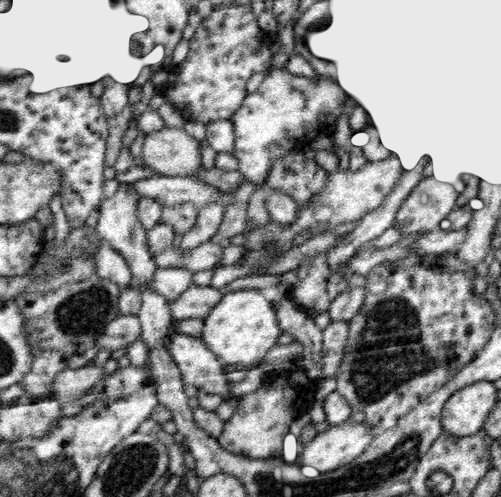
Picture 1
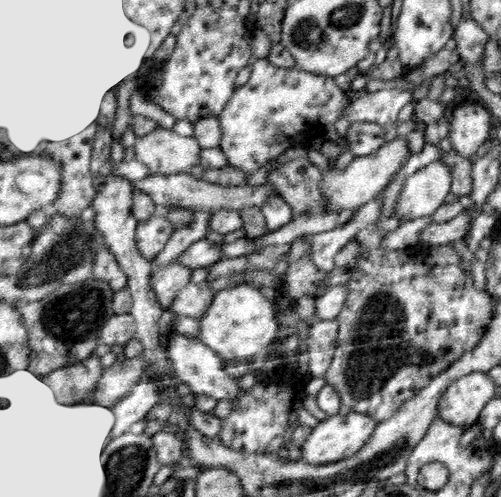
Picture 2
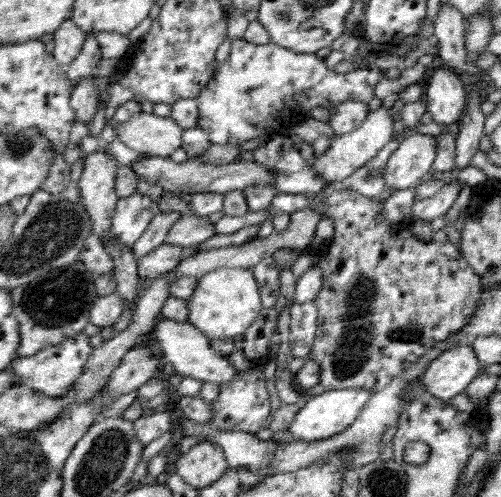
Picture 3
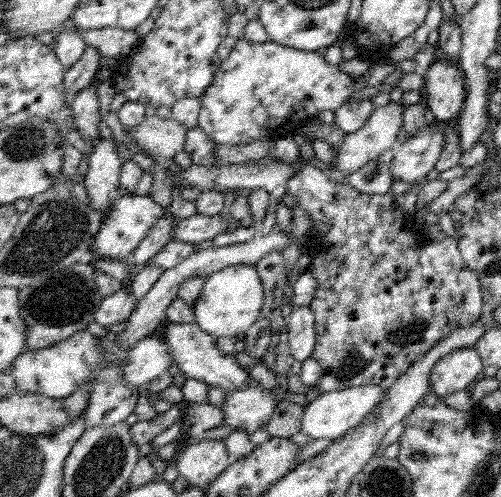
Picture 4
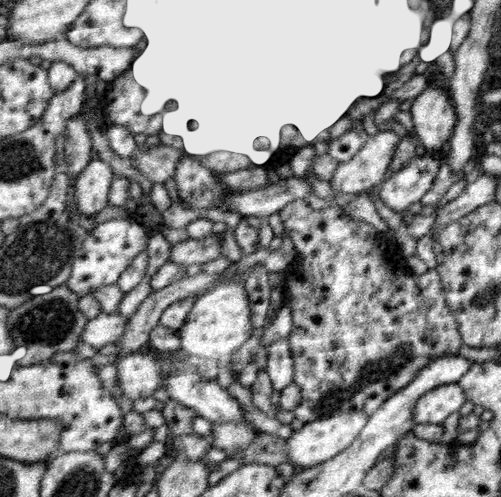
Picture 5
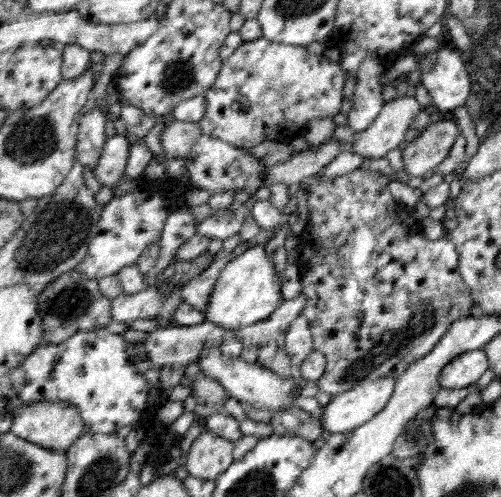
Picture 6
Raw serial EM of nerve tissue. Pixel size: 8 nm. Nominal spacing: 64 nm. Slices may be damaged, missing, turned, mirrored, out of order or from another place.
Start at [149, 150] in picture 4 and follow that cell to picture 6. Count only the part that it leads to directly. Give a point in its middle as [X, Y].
[178, 140]

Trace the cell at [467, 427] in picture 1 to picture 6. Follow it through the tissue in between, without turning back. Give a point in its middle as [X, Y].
[467, 369]

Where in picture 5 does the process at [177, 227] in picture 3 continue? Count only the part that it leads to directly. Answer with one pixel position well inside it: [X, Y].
[192, 252]

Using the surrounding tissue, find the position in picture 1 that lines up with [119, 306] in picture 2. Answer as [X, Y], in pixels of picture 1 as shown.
[129, 307]

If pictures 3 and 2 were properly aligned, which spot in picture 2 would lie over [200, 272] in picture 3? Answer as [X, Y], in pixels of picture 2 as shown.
[220, 292]

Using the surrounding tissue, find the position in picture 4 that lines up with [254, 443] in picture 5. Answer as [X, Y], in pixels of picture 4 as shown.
[277, 415]

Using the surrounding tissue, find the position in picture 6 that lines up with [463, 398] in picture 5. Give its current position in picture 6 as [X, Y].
[484, 364]

